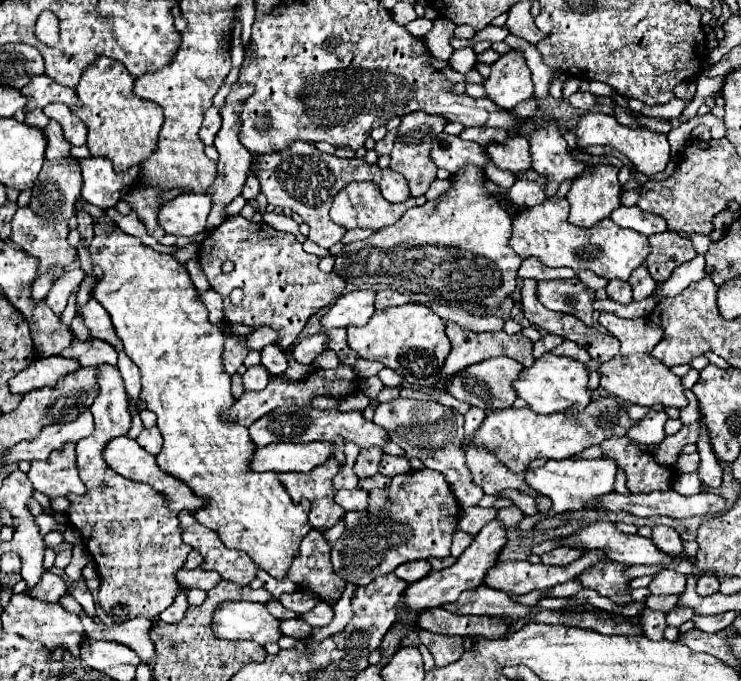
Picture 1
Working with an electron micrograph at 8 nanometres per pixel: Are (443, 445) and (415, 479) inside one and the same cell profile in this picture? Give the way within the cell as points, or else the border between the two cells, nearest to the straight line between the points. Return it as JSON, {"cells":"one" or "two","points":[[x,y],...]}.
{"cells":"two","points":[[426,468],[438,471],[444,475],[448,484],[451,485],[454,496],[457,498],[461,508]]}

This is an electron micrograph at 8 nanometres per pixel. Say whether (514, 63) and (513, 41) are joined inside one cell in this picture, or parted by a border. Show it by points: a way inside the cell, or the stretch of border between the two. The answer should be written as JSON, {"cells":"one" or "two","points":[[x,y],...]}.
{"cells":"two","points":[[512,49],[518,49],[520,52],[522,52],[523,57],[526,59],[528,68],[531,70],[531,79],[534,83],[534,97]]}

